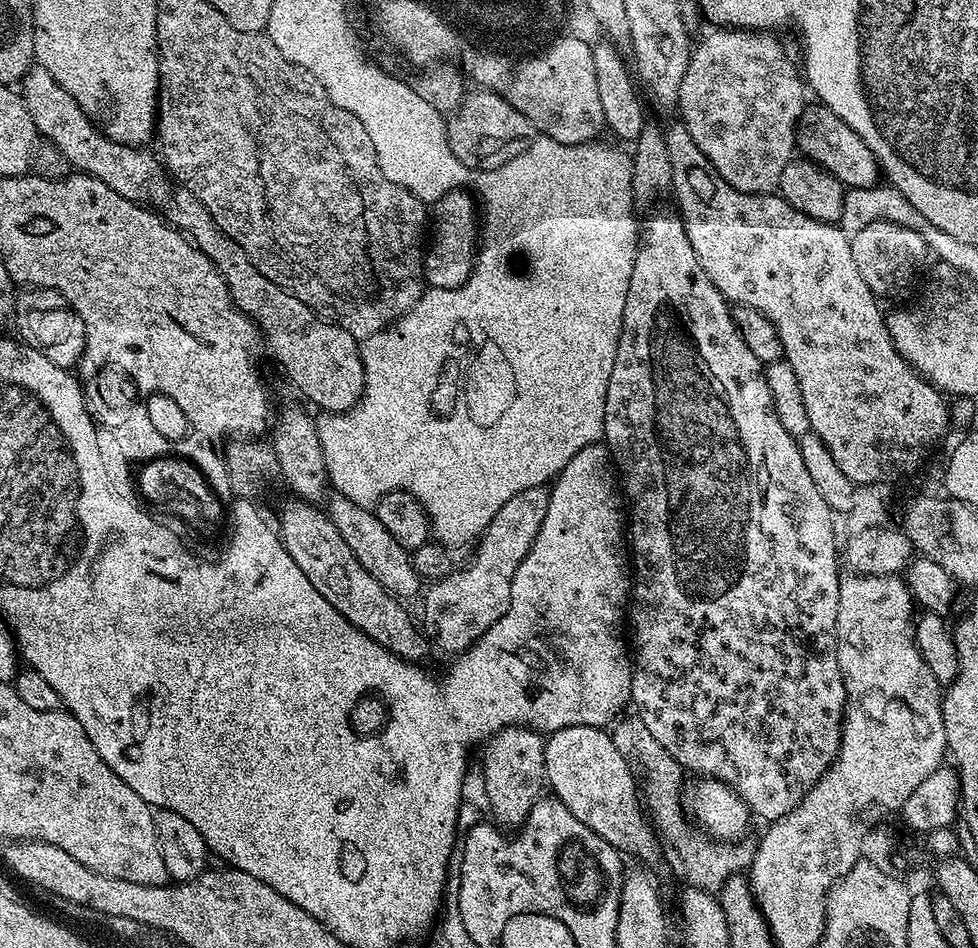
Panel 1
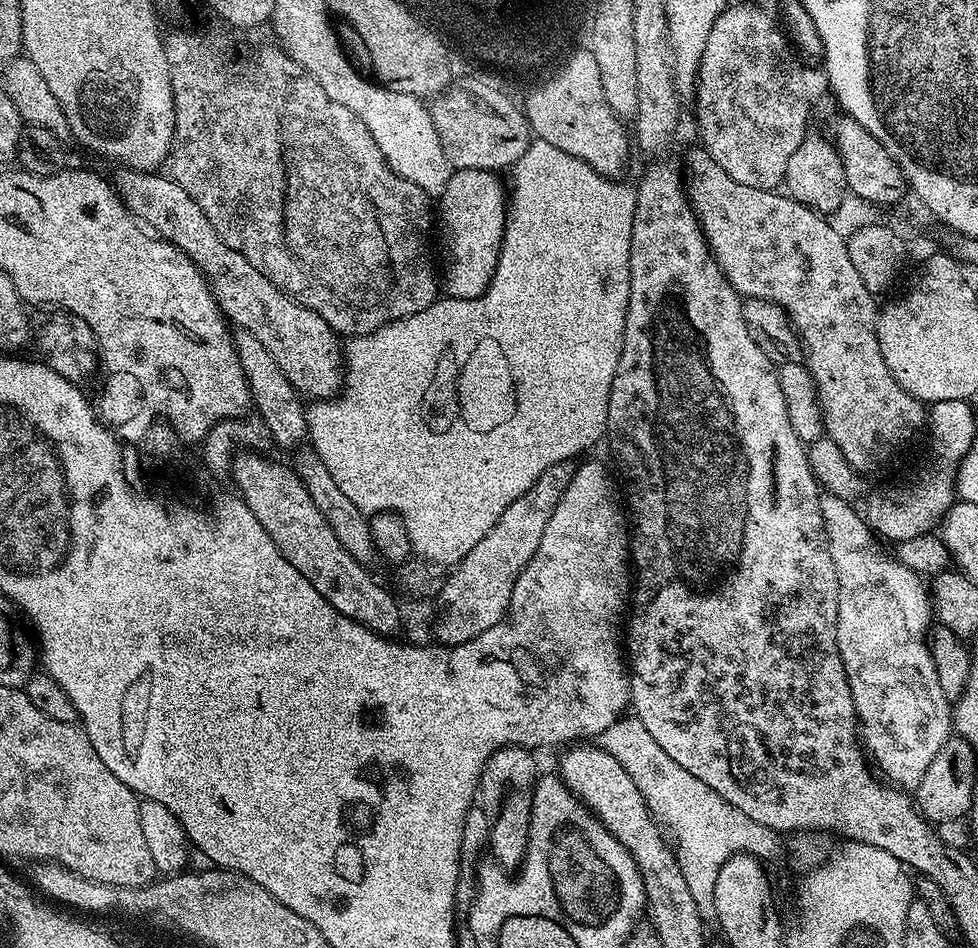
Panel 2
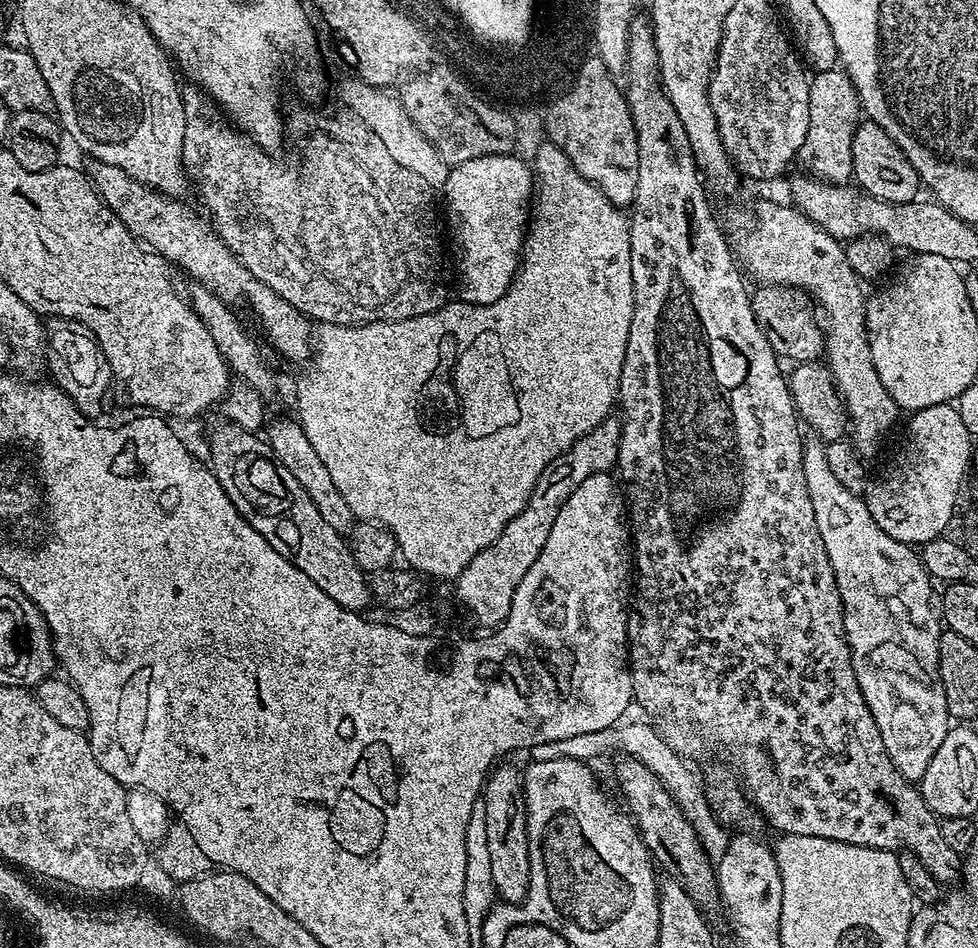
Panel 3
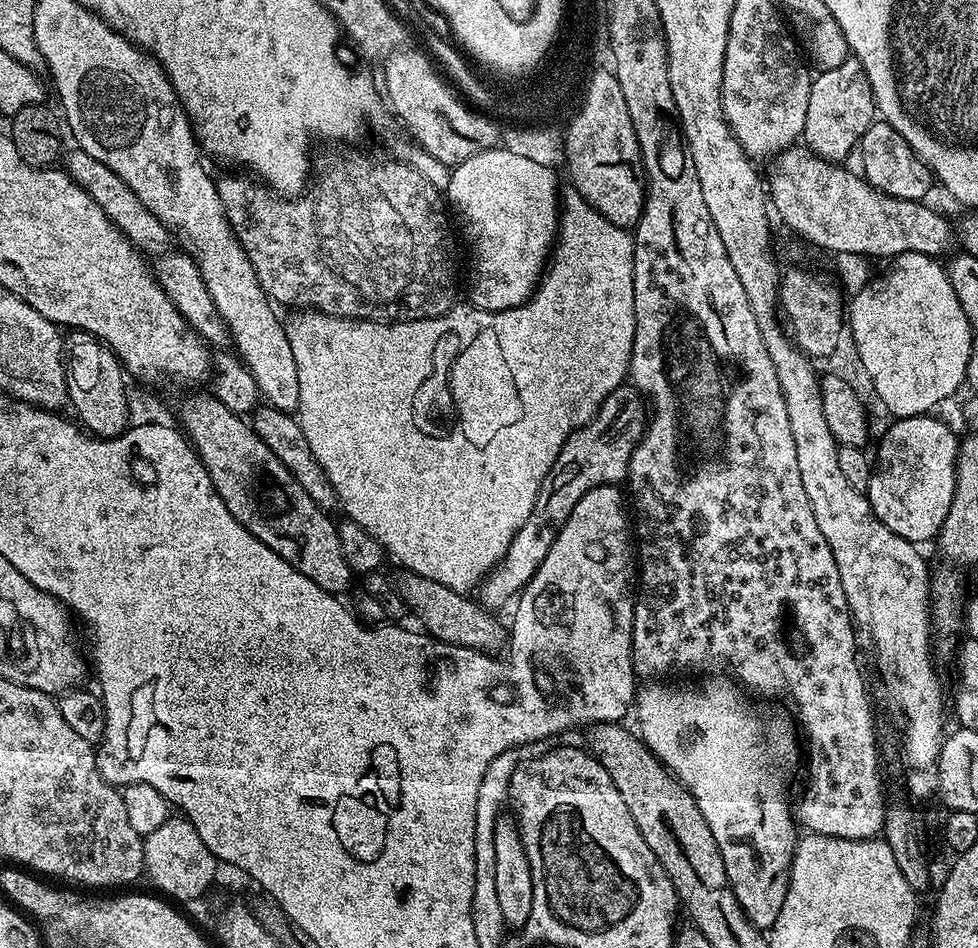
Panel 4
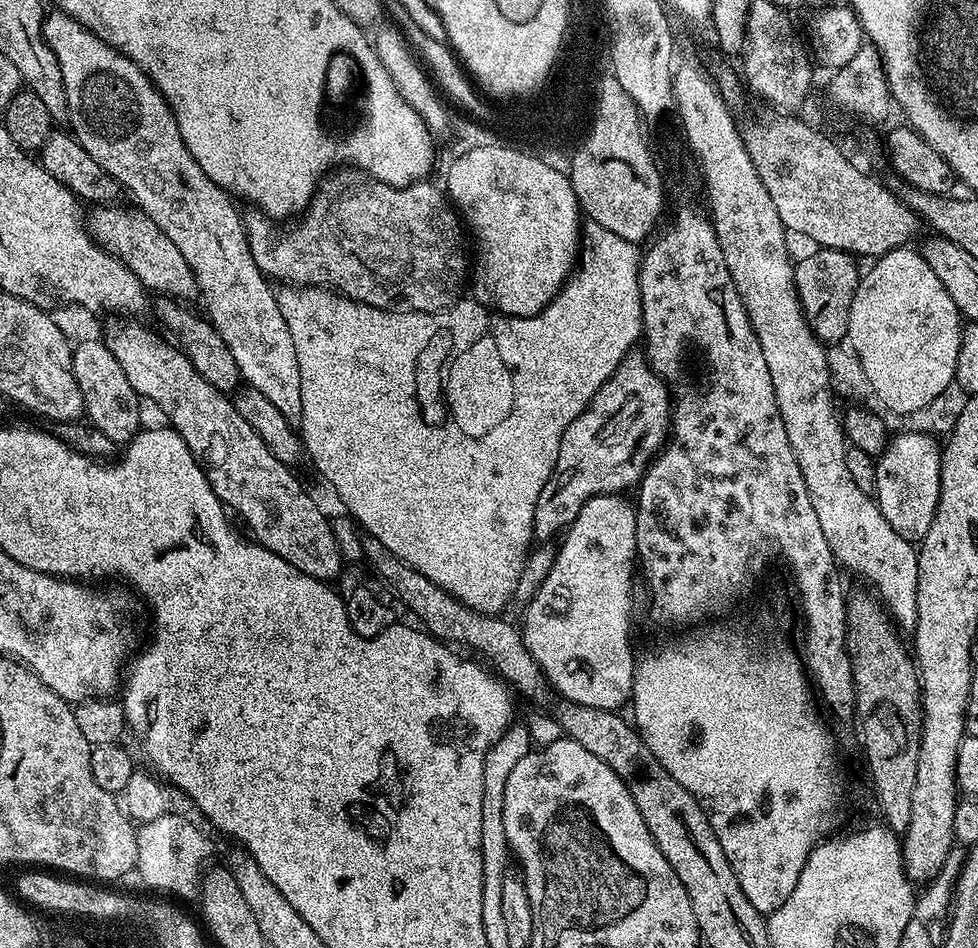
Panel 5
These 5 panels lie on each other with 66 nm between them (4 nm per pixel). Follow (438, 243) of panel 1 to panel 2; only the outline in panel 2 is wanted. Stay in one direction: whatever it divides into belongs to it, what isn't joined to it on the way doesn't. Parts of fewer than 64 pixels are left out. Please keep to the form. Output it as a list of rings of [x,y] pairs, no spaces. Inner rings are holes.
[[[460,166],[449,175],[438,193],[438,236],[440,232],[448,247],[448,269],[442,272],[442,288],[447,295],[481,296],[492,281],[492,272],[502,256],[500,241],[504,239],[506,211],[506,188],[500,185],[498,177],[496,172]]]

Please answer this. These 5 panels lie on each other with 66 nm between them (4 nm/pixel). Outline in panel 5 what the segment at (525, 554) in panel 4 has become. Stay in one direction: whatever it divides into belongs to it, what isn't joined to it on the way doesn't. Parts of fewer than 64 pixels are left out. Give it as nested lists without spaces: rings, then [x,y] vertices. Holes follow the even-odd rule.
[[[639,351],[629,352],[628,357],[598,390],[598,394],[594,394],[592,401],[588,403],[588,409],[578,414],[578,418],[574,418],[570,426],[566,426],[562,442],[558,446],[558,462],[546,486],[542,486],[542,494],[538,494],[538,506],[534,506],[533,537],[540,542],[551,541],[555,532],[563,533],[574,522],[574,518],[590,498],[624,494],[627,493],[627,488],[635,489],[670,435],[673,403],[668,385],[656,375],[647,359]]]

